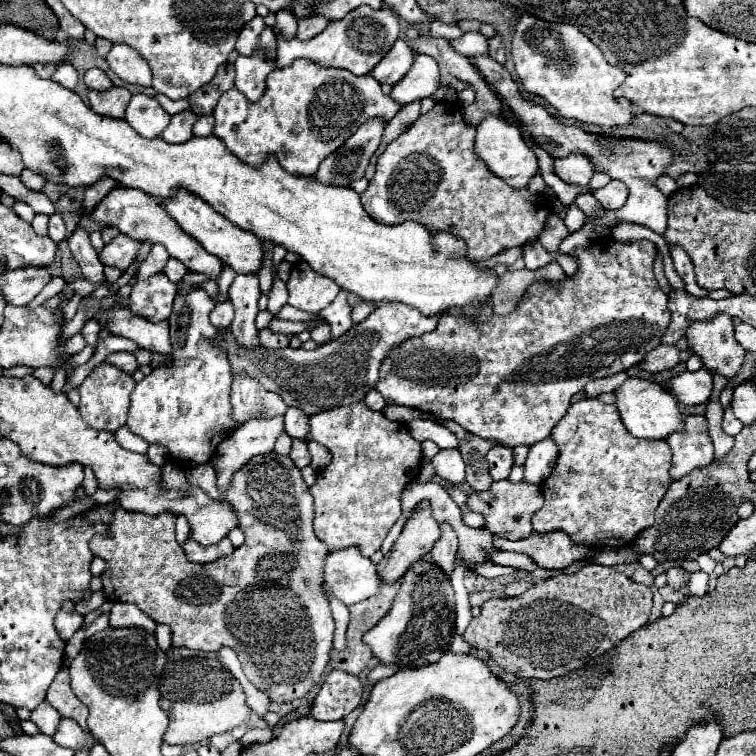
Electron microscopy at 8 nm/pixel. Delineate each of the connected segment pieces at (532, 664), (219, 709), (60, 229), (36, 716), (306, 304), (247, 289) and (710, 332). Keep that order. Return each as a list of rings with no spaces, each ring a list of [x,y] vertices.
[[[587,565],[577,573],[543,579],[527,589],[521,597],[485,601],[479,617],[473,617],[467,631],[463,633],[463,641],[467,641],[477,651],[485,651],[497,665],[501,665],[503,671],[511,675],[517,675],[521,679],[553,679],[567,671],[583,667],[591,657],[607,653],[629,633],[643,627],[649,621],[651,605],[653,599],[649,587],[635,583],[613,567]]]
[[[181,657],[167,661],[161,681],[161,709],[169,717],[169,727],[163,737],[169,745],[203,743],[217,733],[225,733],[251,719],[251,709],[239,681],[213,657]]]
[[[53,213],[49,217],[49,237],[55,241],[55,243],[61,243],[65,241],[65,223],[61,219],[59,213]]]
[[[43,701],[33,713],[31,713],[31,721],[41,729],[41,733],[53,735],[53,731],[57,731],[57,725],[61,721],[61,713],[51,707],[47,701]]]
[[[299,261],[291,269],[287,291],[289,291],[289,305],[301,311],[319,313],[337,297],[341,289],[335,281],[313,271],[305,261]]]
[[[257,273],[247,275],[235,275],[231,287],[229,287],[229,301],[235,307],[235,319],[231,323],[231,329],[235,333],[237,343],[243,347],[257,347],[257,327],[255,327],[255,315],[259,311],[257,299],[259,299],[259,279]]]
[[[717,315],[711,321],[695,321],[687,329],[689,349],[703,359],[703,367],[733,377],[745,357],[745,349],[733,337],[733,323],[729,315]]]

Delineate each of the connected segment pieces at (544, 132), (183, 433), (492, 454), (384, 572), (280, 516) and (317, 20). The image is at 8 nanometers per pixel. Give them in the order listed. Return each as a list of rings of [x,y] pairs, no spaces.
[[[473,55],[471,59],[473,59],[473,65],[481,71],[483,79],[499,93],[501,101],[505,101],[505,105],[509,105],[511,115],[515,117],[519,127],[533,139],[535,145],[539,145],[543,151],[547,151],[555,159],[567,157],[571,153],[581,153],[583,157],[589,159],[589,163],[593,165],[593,169],[597,173],[607,173],[609,177],[619,179],[619,181],[623,181],[629,187],[629,199],[627,199],[627,203],[621,209],[615,211],[606,209],[604,213],[587,217],[585,225],[579,231],[569,233],[569,237],[565,237],[561,241],[557,253],[571,255],[575,249],[589,249],[591,243],[601,237],[597,233],[597,227],[609,227],[611,229],[615,225],[631,221],[631,223],[645,225],[645,227],[653,229],[655,233],[663,233],[665,231],[665,227],[667,227],[667,197],[659,191],[657,179],[661,175],[665,175],[665,169],[675,159],[675,145],[673,143],[587,133],[579,125],[569,125],[569,123],[563,123],[559,117],[553,117],[547,111],[547,107],[525,99],[519,93],[519,85],[511,79],[509,71],[501,63],[497,63],[493,57],[489,57],[489,55]]]
[[[201,287],[191,289],[187,295],[177,295],[173,313],[169,317],[173,363],[161,365],[137,383],[131,395],[127,427],[143,437],[147,443],[163,445],[171,459],[185,463],[207,463],[213,449],[235,431],[231,417],[231,365],[227,353],[213,349],[213,339],[219,331],[209,321],[209,309],[215,301]]]
[[[495,445],[487,453],[487,461],[489,461],[489,471],[491,471],[493,481],[507,479],[509,471],[513,467],[513,451],[505,449],[503,445]]]
[[[423,499],[415,505],[413,515],[407,519],[391,551],[381,559],[379,563],[381,577],[389,583],[395,583],[413,561],[429,553],[437,537],[439,537],[439,523],[431,513],[429,499]]]
[[[275,451],[253,457],[245,469],[237,471],[225,497],[237,511],[245,543],[231,555],[213,563],[193,563],[185,557],[176,539],[177,517],[169,511],[159,515],[129,513],[113,501],[105,509],[89,513],[91,521],[109,521],[113,529],[111,539],[93,537],[93,555],[107,561],[101,575],[103,591],[107,599],[135,603],[153,621],[169,625],[173,645],[177,647],[197,651],[217,651],[223,645],[231,647],[237,653],[247,679],[267,693],[271,701],[299,701],[321,681],[329,661],[329,651],[333,649],[333,617],[321,583],[323,563],[329,551],[313,533],[313,497],[291,457],[283,457]]]
[[[311,15],[311,17],[303,17],[299,19],[299,29],[297,29],[297,37],[301,39],[311,39],[317,33],[321,33],[327,27],[327,17],[323,15]]]

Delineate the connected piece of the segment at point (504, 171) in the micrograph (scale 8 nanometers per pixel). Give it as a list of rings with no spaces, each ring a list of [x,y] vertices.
[[[485,117],[477,125],[475,151],[487,163],[487,167],[515,189],[527,189],[529,181],[539,173],[539,161],[529,143],[521,137],[521,131],[503,117]]]

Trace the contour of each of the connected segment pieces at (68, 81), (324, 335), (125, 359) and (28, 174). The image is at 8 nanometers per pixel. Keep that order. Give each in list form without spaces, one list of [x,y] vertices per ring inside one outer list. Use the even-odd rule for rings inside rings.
[[[61,63],[59,65],[59,69],[57,69],[57,73],[53,73],[53,77],[51,77],[53,81],[57,81],[59,85],[63,85],[65,89],[71,89],[71,91],[75,91],[77,89],[77,83],[79,83],[79,73],[77,73],[77,69],[71,65],[71,63]]]
[[[323,321],[321,325],[317,325],[315,329],[311,329],[311,339],[317,343],[325,343],[329,341],[329,323]]]
[[[121,351],[121,353],[111,353],[111,355],[107,357],[107,361],[113,363],[115,367],[123,369],[123,371],[129,373],[129,375],[133,375],[133,373],[139,369],[137,357],[135,357],[133,353],[125,353],[125,351]]]
[[[23,169],[21,181],[25,183],[25,187],[29,187],[29,189],[33,189],[33,191],[41,191],[41,187],[43,187],[43,183],[45,183],[45,179],[43,179],[41,175],[37,175],[37,173],[29,171],[29,169]]]

